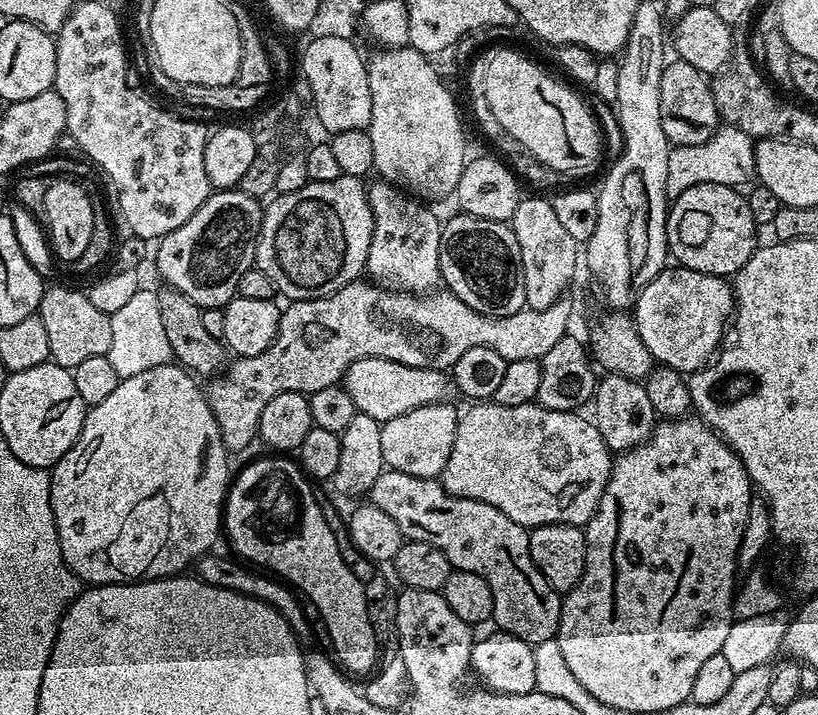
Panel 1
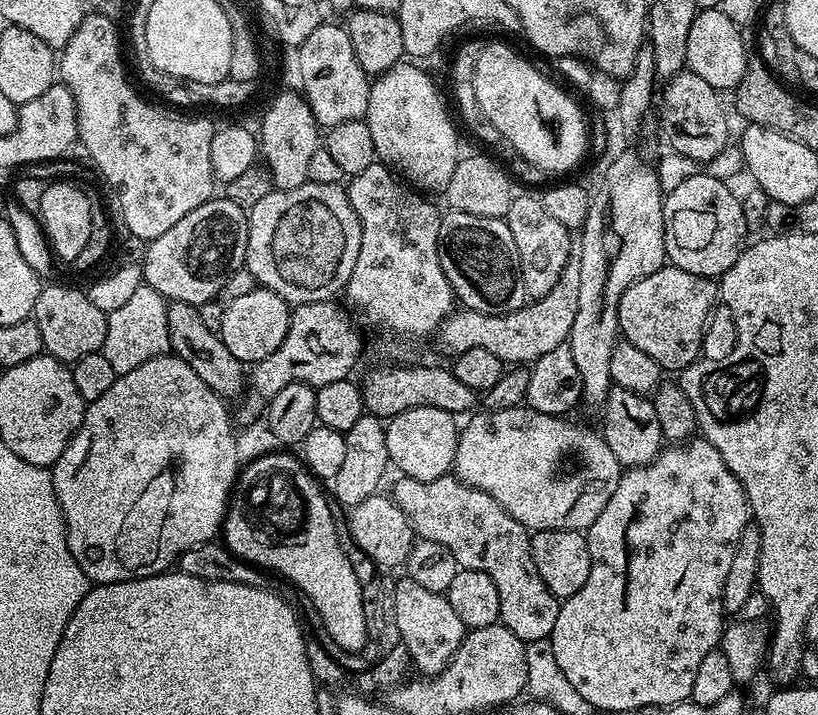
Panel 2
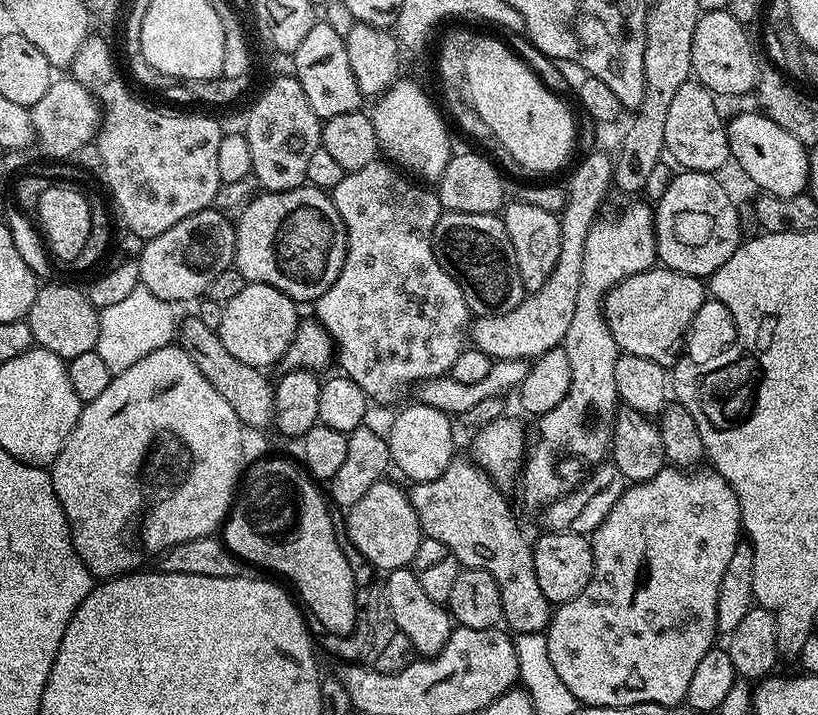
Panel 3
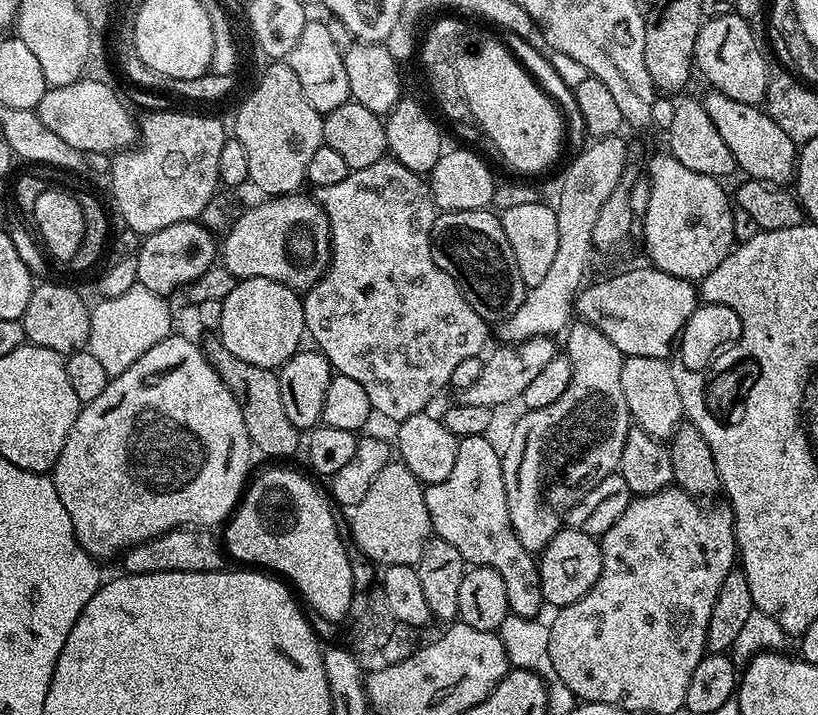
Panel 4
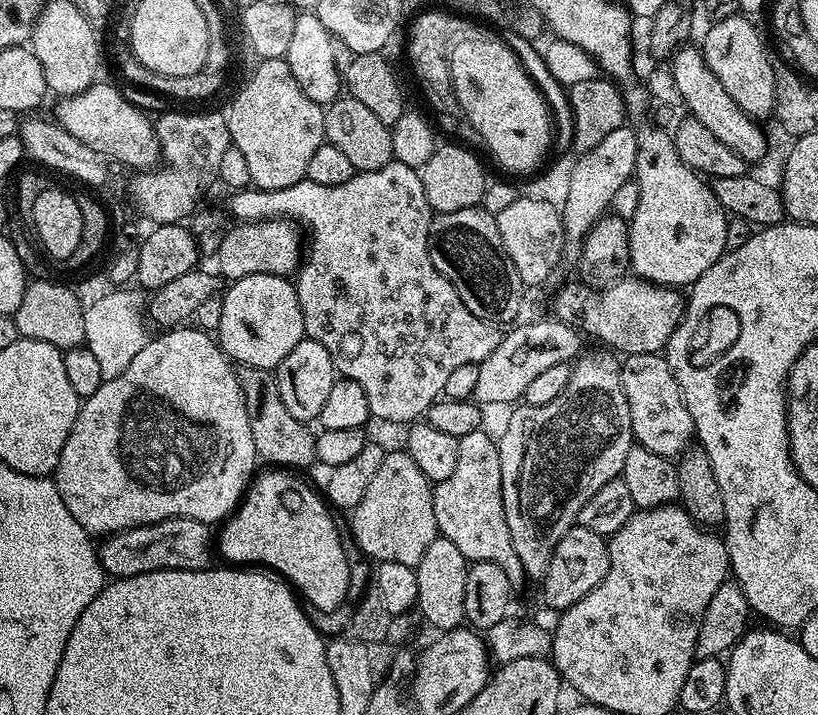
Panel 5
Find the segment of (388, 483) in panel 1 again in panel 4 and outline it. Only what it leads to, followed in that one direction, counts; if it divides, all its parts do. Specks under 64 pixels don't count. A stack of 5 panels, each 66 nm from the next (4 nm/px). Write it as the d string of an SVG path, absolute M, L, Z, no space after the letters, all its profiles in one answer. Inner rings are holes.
M487 435L461 436L456 446L454 470L450 470L450 478L446 482L427 485L424 489L426 510L430 514L432 531L439 539L450 542L458 554L462 554L465 562L472 566L493 568L502 574L502 582L506 582L508 595L508 611L514 616L536 618L541 615L540 608L545 607L540 585L540 570L533 553L527 552L518 542L518 534L514 534L514 526L510 522L510 506L506 506L506 482L501 453L496 452L494 445L488 441Z

